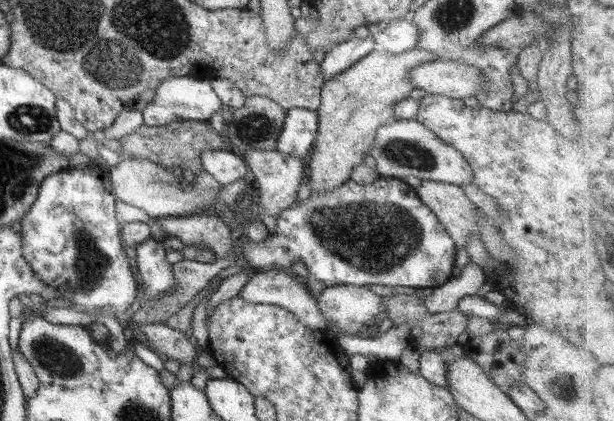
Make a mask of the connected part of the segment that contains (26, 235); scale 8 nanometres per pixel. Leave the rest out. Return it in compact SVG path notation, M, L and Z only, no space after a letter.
M91 163L91 166L85 166L83 169L75 169L69 167L67 170L61 170L54 174L48 175L40 184L38 189L37 199L29 209L29 212L20 220L21 222L21 236L23 237L23 258L31 265L32 271L35 272L37 278L43 280L49 286L55 286L59 290L59 297L71 300L73 304L84 314L103 313L98 311L100 308L110 308L119 319L125 318L130 311L136 307L137 299L141 294L139 279L137 275L131 271L127 255L124 253L125 247L120 238L120 227L115 216L115 205L118 203L114 195L114 188L112 187L111 176L109 172L103 170L97 164Z

